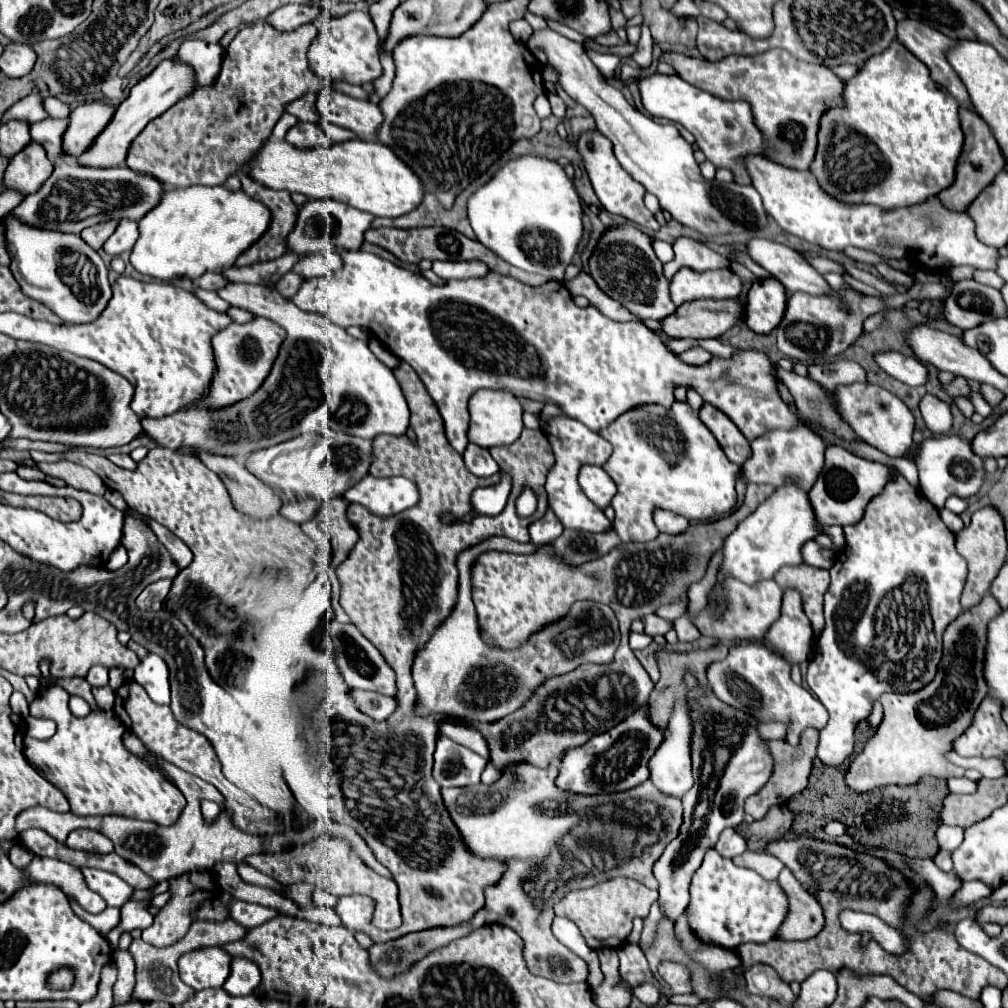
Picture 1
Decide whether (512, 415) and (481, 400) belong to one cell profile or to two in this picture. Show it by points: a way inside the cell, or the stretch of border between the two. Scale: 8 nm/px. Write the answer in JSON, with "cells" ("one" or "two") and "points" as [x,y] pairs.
{"cells":"one","points":[[507,416]]}

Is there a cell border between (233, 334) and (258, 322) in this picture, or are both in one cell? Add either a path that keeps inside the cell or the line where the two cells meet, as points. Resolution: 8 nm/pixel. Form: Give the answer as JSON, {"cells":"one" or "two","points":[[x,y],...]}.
{"cells":"one","points":[[246,328]]}

